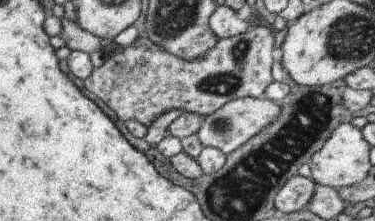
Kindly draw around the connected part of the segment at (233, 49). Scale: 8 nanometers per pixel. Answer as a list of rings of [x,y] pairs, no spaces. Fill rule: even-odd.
[[[253,23],[239,35],[217,39],[199,59],[179,59],[151,43],[143,33],[128,46],[114,45],[104,55],[102,65],[91,69],[82,83],[120,120],[135,119],[147,128],[159,115],[175,109],[204,117],[233,99],[263,97],[265,88],[273,81],[271,63],[277,55],[273,40],[270,26]]]

